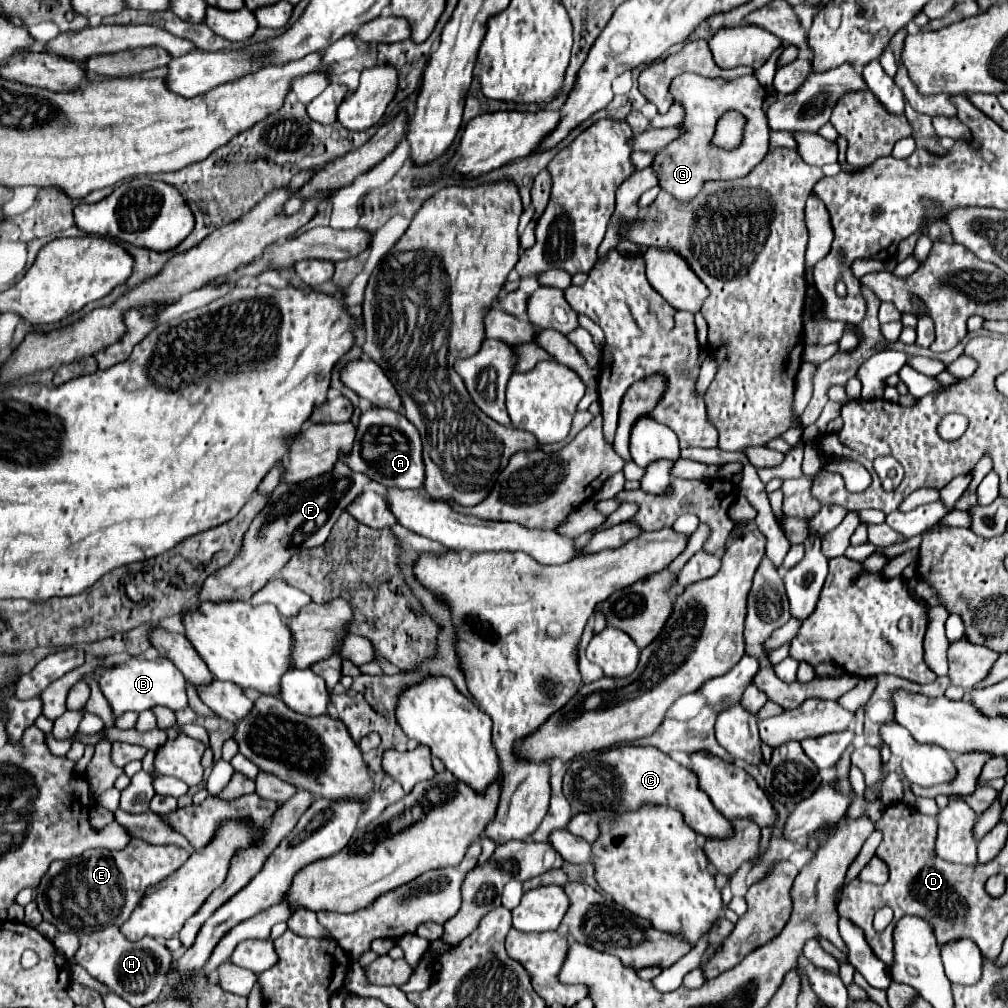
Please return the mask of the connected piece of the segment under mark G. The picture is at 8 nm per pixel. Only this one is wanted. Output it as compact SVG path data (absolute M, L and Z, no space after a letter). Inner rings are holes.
M681 74L677 76L669 92L675 104L681 104L685 110L685 118L679 124L683 134L669 142L655 154L651 168L657 172L659 188L669 192L677 200L691 200L695 198L703 184L709 180L735 180L747 176L769 152L769 130L765 118L765 102L769 104L769 92L757 82L755 76L741 76L733 80L723 78L703 78L697 74ZM725 110L737 110L747 118L747 130L739 150L719 150L709 144L711 134L715 132L715 122Z

